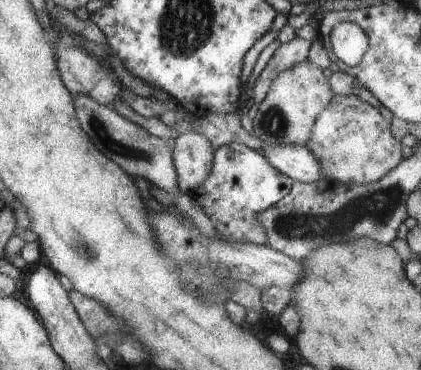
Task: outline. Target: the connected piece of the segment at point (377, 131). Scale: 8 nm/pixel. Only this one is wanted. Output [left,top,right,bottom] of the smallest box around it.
[309,94,403,186]

